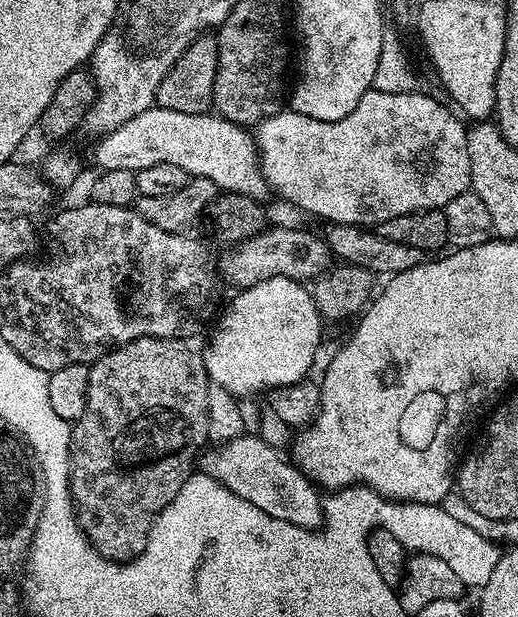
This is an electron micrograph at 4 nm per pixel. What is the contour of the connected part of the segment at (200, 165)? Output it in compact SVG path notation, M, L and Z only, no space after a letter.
M154 105L139 113L139 117L123 121L119 129L100 136L93 159L101 171L127 169L136 172L147 169L147 165L179 165L190 177L211 181L222 192L243 193L243 197L264 200L271 188L261 172L254 136L245 131L248 130L242 124L223 119L216 113L175 113L175 109Z

